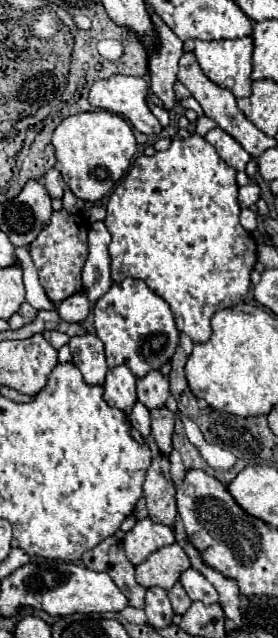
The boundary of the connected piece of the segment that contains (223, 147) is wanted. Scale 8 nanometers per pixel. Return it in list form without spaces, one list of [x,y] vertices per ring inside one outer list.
[[[220,128],[210,130],[204,136],[204,140],[210,142],[216,148],[216,152],[220,154],[220,158],[228,166],[232,166],[234,170],[244,170],[246,168],[246,162],[250,160],[250,154],[232,136],[228,136],[224,130],[220,130]]]

